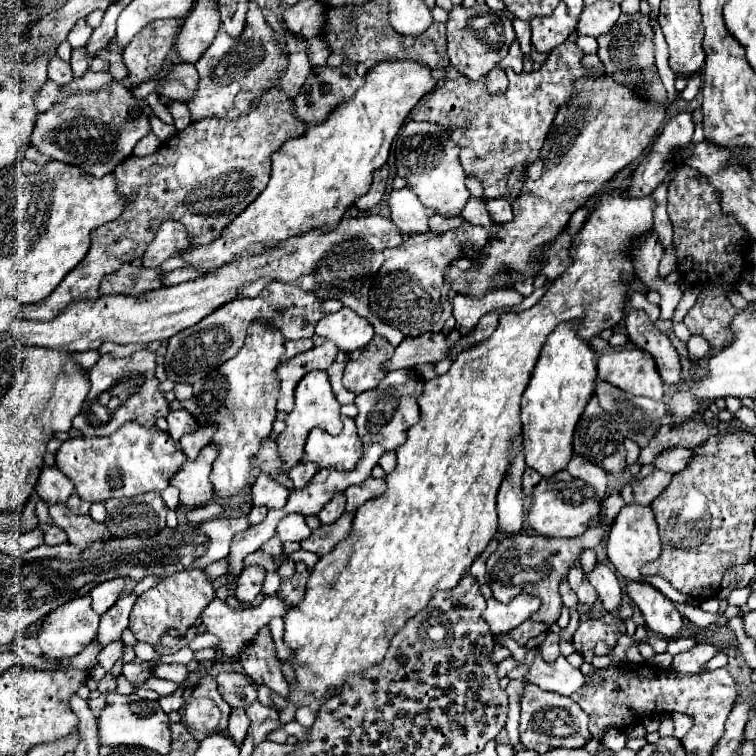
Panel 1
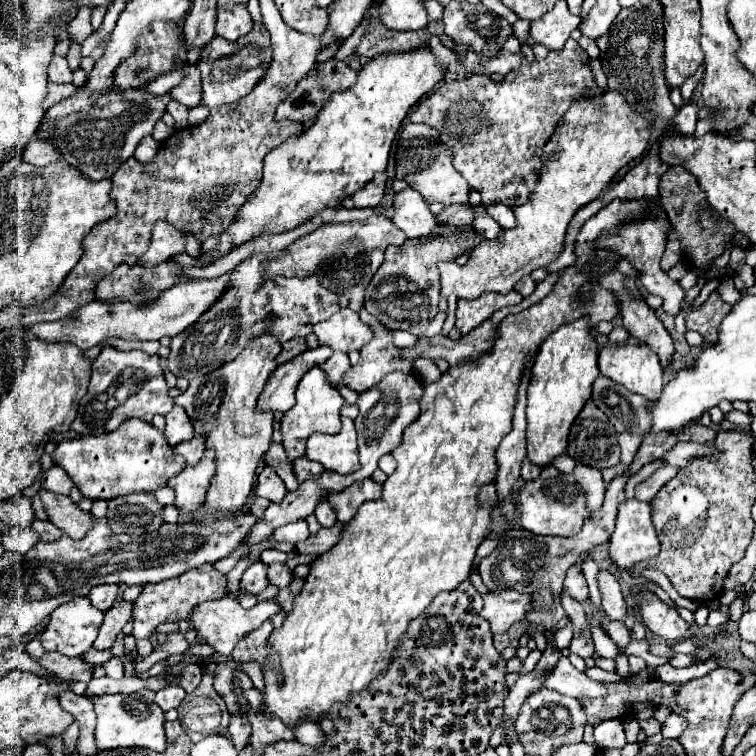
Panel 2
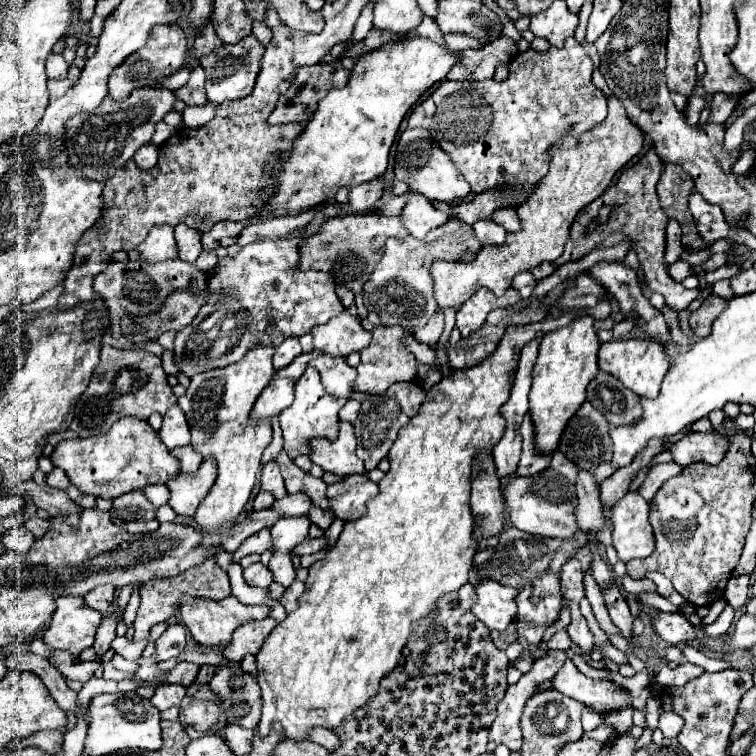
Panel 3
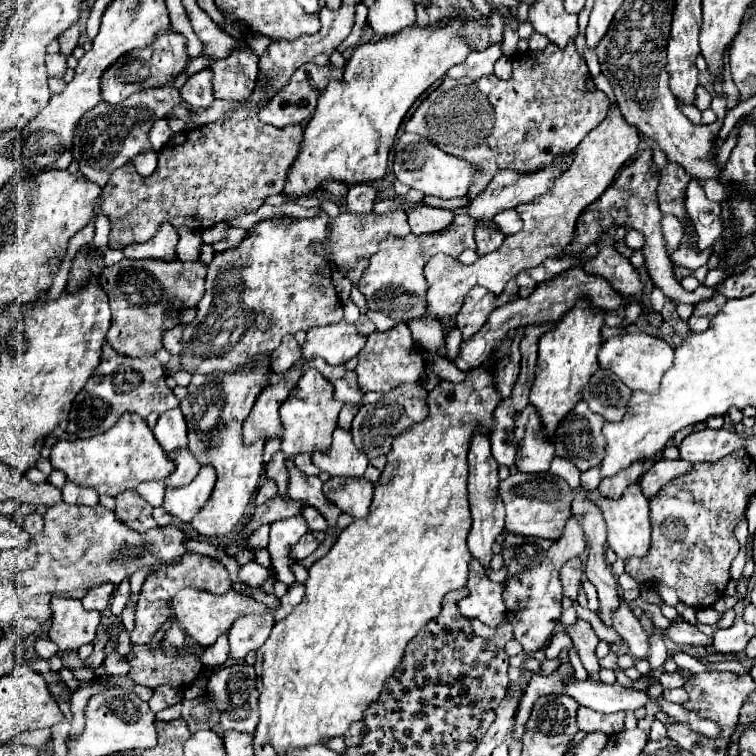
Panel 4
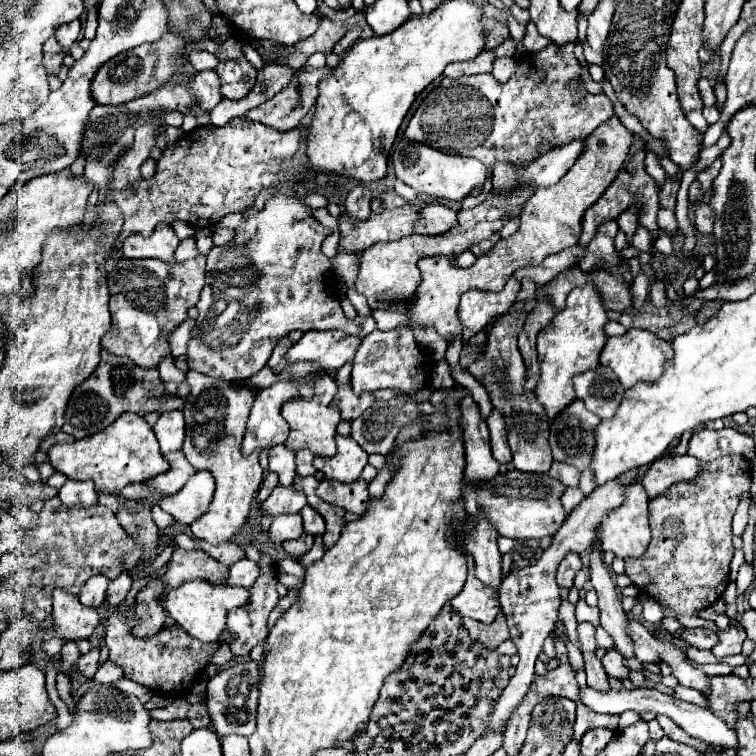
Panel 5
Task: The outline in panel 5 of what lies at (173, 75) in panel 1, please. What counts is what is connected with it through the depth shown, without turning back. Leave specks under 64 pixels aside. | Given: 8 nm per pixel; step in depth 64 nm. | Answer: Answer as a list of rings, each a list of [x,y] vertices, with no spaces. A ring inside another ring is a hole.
[[[214,70],[194,74],[190,78],[190,82],[188,82],[188,90],[192,92],[192,98],[196,100],[196,104],[200,108],[204,108],[206,112],[212,110],[222,100],[222,96],[220,96],[220,80],[218,80]]]

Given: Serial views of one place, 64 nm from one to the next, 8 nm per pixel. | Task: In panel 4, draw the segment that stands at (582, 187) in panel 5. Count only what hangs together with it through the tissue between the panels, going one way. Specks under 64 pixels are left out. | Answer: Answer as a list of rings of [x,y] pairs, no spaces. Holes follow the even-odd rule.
[[[612,102],[606,120],[598,124],[592,132],[588,132],[588,136],[578,144],[578,148],[572,150],[574,160],[570,168],[556,178],[554,186],[536,200],[520,204],[516,208],[516,212],[520,212],[520,216],[524,218],[522,232],[506,236],[504,244],[498,250],[480,256],[470,266],[464,266],[460,260],[452,260],[450,256],[444,254],[436,254],[432,256],[432,260],[428,260],[424,268],[426,280],[430,284],[428,312],[438,316],[444,324],[444,330],[450,332],[454,328],[456,310],[460,310],[466,294],[474,286],[486,286],[498,296],[504,290],[506,282],[514,278],[518,272],[534,268],[542,264],[546,258],[558,258],[574,238],[578,214],[594,200],[598,200],[598,196],[602,196],[602,192],[614,182],[616,172],[638,150],[638,144],[640,144],[638,128],[630,126],[622,118],[618,104]]]

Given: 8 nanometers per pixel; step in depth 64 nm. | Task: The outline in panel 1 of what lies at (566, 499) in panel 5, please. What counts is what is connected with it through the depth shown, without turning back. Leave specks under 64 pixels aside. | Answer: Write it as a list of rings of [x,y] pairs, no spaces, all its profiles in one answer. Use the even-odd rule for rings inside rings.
[[[628,504],[624,506],[618,516],[612,522],[610,534],[608,534],[608,558],[616,566],[616,570],[628,578],[628,580],[638,580],[640,578],[640,568],[646,562],[652,562],[660,556],[660,536],[658,536],[658,524],[654,520],[652,508],[650,506],[640,506],[640,504]]]

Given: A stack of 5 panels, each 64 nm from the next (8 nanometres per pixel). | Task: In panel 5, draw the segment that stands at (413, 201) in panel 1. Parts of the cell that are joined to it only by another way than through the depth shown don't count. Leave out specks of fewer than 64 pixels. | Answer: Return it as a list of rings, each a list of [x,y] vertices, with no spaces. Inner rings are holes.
[[[432,204],[420,210],[418,220],[414,222],[414,232],[416,234],[444,234],[452,226],[456,226],[456,212],[442,204]]]

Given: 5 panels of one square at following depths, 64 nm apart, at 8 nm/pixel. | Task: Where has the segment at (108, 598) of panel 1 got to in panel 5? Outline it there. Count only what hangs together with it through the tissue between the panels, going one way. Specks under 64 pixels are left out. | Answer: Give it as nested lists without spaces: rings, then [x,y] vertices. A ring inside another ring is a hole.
[[[92,576],[92,580],[88,580],[88,584],[84,584],[84,590],[80,592],[80,602],[84,606],[90,608],[98,608],[104,604],[106,600],[106,588],[108,588],[110,580],[102,578],[102,576]]]

